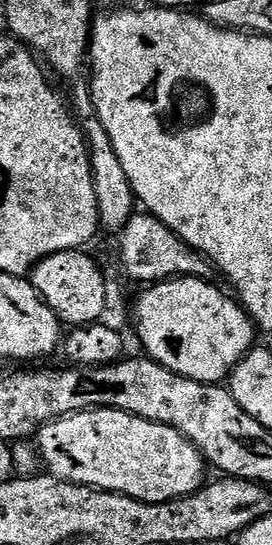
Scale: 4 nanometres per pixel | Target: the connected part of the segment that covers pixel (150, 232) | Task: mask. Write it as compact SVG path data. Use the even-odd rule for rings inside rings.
M135 213L119 232L121 238L121 267L140 285L164 283L167 279L188 277L191 279L210 278L215 268L187 241L180 239L163 221L148 213Z

